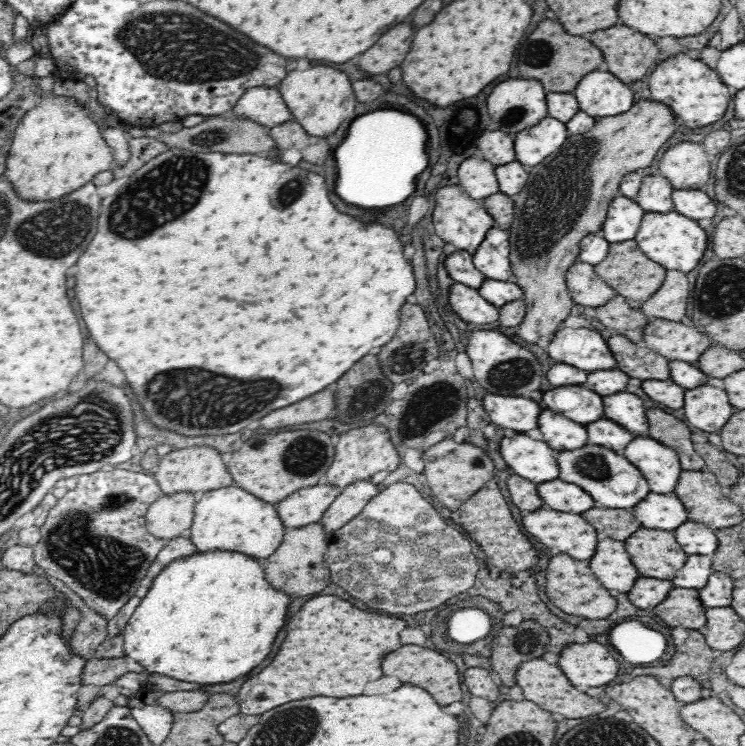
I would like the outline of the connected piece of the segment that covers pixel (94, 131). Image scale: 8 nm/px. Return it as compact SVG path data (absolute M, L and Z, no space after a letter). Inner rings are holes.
M50 95L38 100L16 125L12 146L4 164L6 181L12 185L16 196L25 202L54 202L83 187L99 172L113 165L113 151L102 137L103 128L88 109L80 109L76 103L68 103L66 97Z

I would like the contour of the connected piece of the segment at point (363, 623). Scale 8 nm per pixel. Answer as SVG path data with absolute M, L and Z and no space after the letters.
M338 596L308 600L288 622L288 634L274 660L240 688L235 697L240 713L260 716L286 702L308 696L360 696L368 682L382 676L382 660L400 648L404 622L392 616L364 612Z

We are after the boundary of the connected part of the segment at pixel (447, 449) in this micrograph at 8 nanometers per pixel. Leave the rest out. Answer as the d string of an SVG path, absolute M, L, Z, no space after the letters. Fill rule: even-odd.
M450 435L423 452L423 482L426 487L440 500L442 506L450 510L458 510L462 502L466 502L472 494L476 494L484 484L494 476L494 462L486 450L469 443L456 443Z

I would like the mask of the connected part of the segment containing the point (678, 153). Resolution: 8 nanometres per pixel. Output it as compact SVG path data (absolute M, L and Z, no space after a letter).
M686 142L672 145L660 159L660 174L675 189L702 188L710 180L710 160L702 142Z

